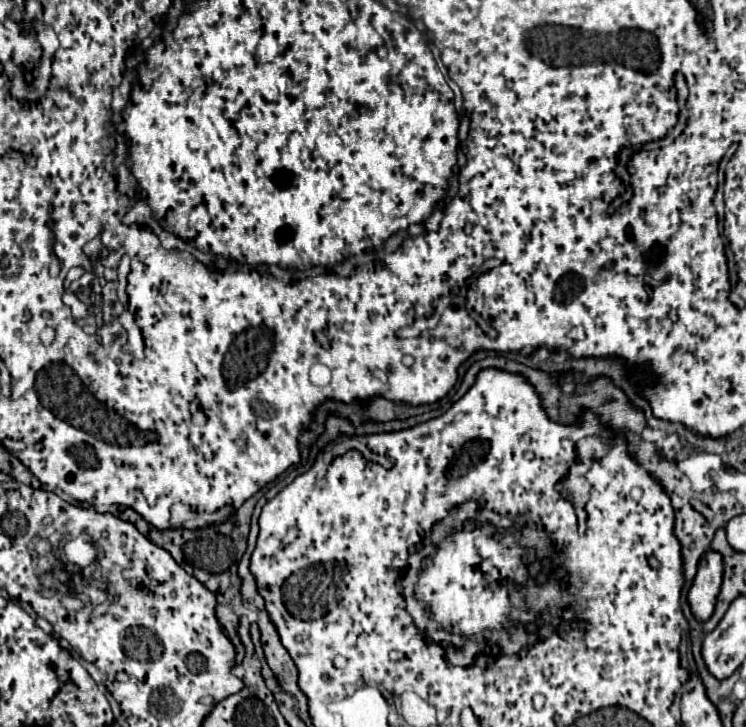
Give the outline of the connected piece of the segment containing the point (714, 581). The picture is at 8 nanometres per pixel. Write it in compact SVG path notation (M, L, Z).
M706 551L698 563L698 573L688 593L690 607L698 621L706 621L716 605L724 575L724 557L718 551Z

